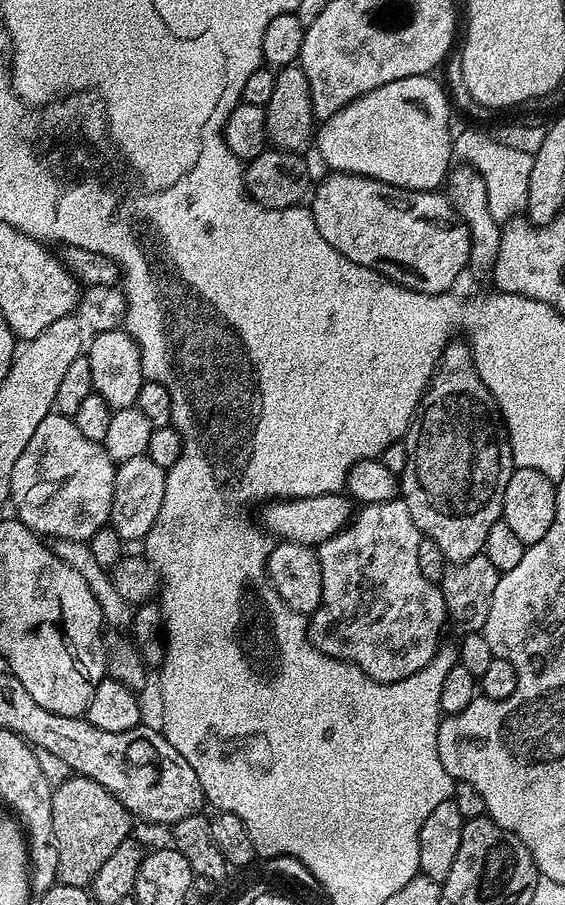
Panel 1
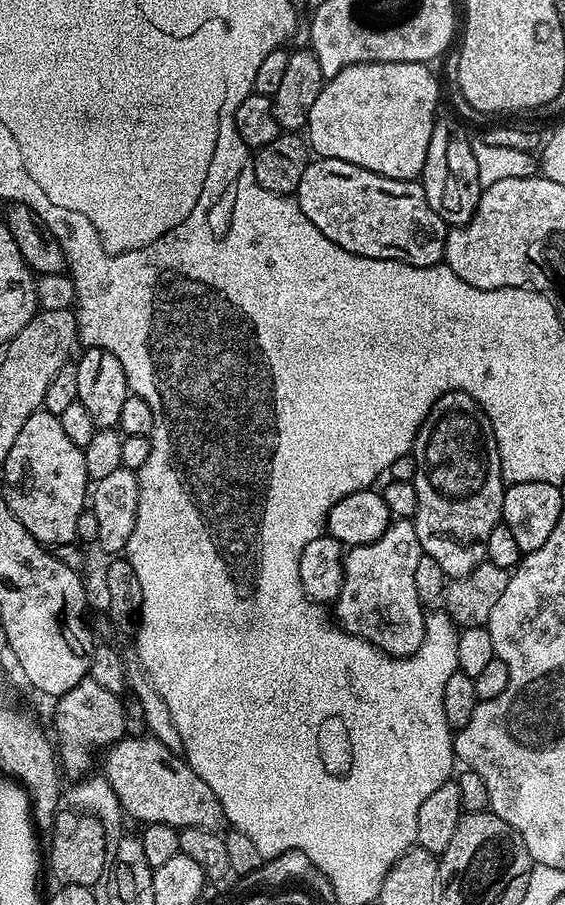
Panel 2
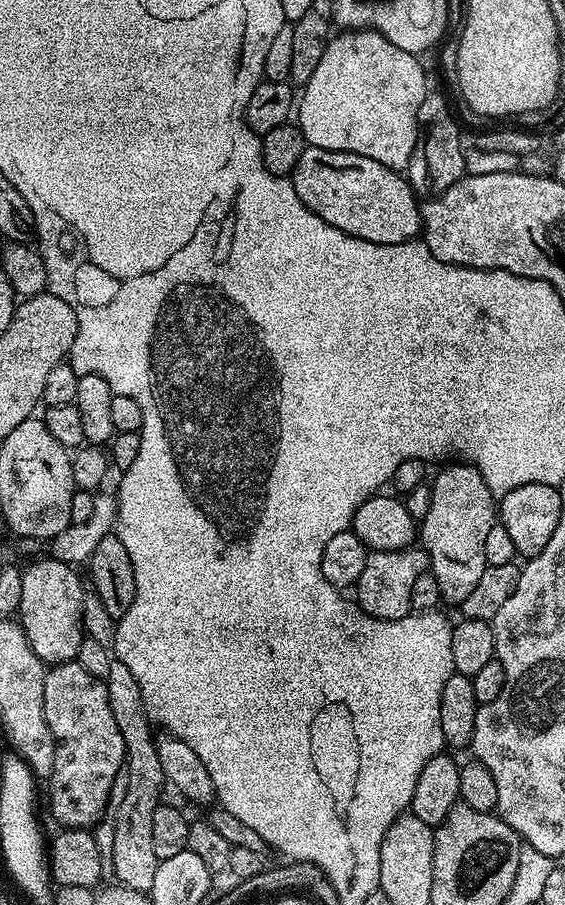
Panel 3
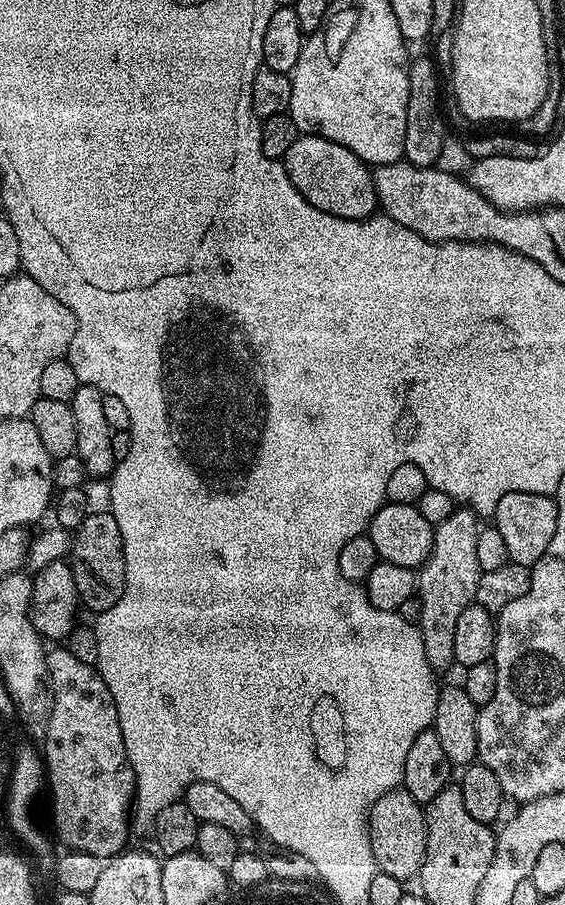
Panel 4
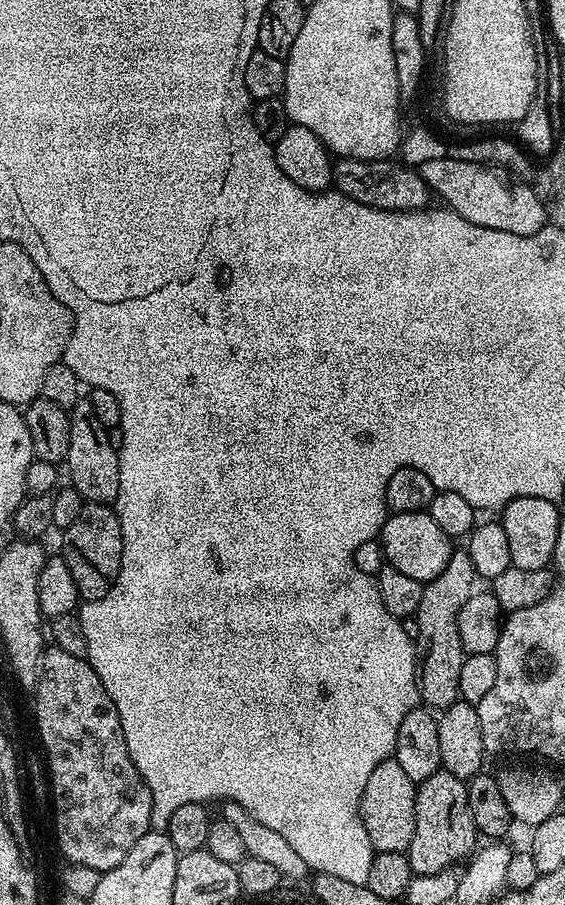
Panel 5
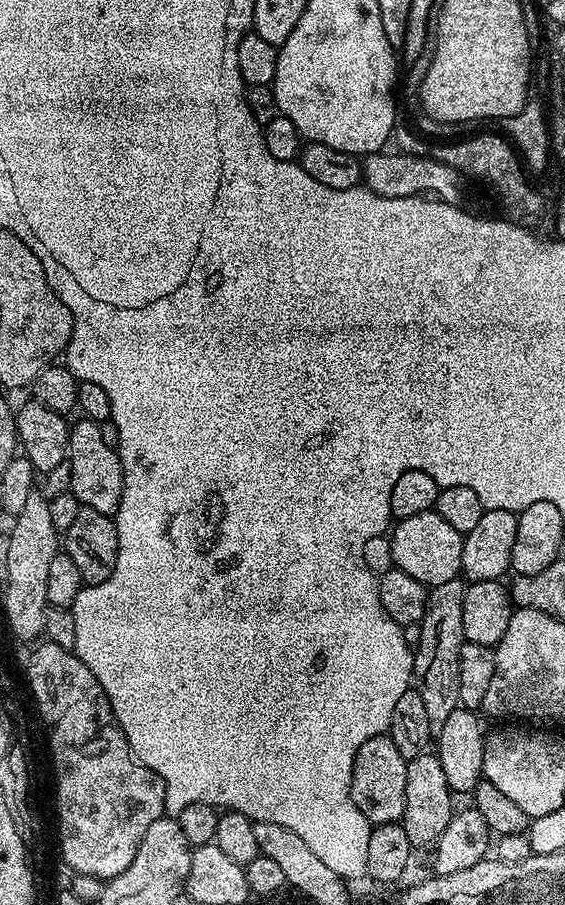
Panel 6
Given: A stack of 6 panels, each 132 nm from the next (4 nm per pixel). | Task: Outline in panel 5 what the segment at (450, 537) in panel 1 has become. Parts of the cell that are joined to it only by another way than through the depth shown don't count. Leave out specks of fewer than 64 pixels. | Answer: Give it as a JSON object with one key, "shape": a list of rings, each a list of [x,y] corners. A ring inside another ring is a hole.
{"shape":[[[456,550],[450,562],[446,562],[446,570],[442,570],[438,578],[424,584],[422,602],[418,602],[415,614],[418,622],[418,638],[415,643],[422,649],[416,662],[416,685],[421,701],[429,709],[443,710],[460,699],[458,673],[462,671],[466,653],[462,638],[458,638],[458,610],[462,610],[466,598],[472,596],[476,583],[478,577],[474,562],[470,562],[470,554],[466,550]]]}

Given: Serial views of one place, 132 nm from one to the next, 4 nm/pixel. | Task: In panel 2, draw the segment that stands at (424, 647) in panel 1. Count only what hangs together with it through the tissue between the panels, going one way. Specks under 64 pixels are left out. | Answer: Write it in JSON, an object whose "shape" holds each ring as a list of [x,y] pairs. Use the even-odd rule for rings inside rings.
{"shape":[[[393,519],[378,542],[348,548],[344,553],[342,590],[334,601],[339,627],[351,636],[370,642],[388,656],[413,656],[422,646],[426,615],[426,605],[418,598],[414,586],[414,570],[421,554],[412,520]]]}

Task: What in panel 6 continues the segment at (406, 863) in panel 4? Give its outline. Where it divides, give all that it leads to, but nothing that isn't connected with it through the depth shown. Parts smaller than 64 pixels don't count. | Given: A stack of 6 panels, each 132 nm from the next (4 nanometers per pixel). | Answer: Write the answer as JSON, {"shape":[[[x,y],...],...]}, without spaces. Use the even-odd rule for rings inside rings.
{"shape":[[[391,735],[375,736],[362,744],[354,758],[352,771],[352,797],[354,806],[362,810],[368,823],[394,824],[404,819],[406,810],[406,770],[408,761],[398,754]]]}

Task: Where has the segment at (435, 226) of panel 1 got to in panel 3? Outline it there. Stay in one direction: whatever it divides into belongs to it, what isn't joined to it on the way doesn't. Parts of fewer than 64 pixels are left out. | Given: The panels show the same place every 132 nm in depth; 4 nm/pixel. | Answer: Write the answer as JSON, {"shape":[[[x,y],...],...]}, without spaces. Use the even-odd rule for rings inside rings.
{"shape":[[[308,146],[305,147],[302,158],[298,158],[298,166],[294,166],[290,179],[294,190],[298,190],[298,198],[302,198],[310,211],[318,214],[318,218],[330,222],[330,226],[338,226],[338,230],[354,238],[362,238],[375,244],[405,244],[421,235],[421,201],[413,192],[412,185],[397,169],[382,166],[382,162],[374,162],[374,158]]]}

